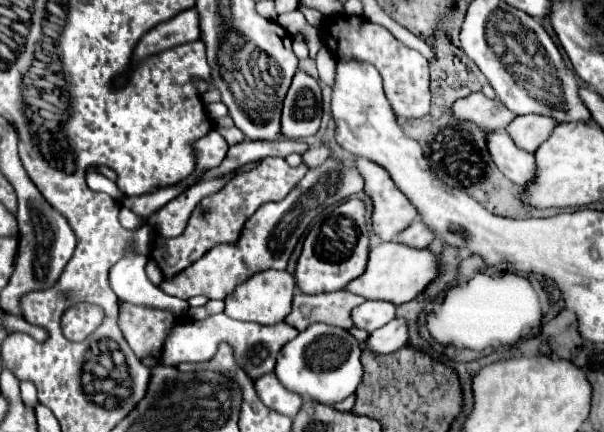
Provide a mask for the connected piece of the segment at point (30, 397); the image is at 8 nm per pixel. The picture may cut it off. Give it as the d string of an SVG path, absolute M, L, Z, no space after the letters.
M22 381L22 383L20 383L20 393L22 393L22 399L24 399L26 405L36 407L38 399L36 399L36 387L34 387L32 381Z

